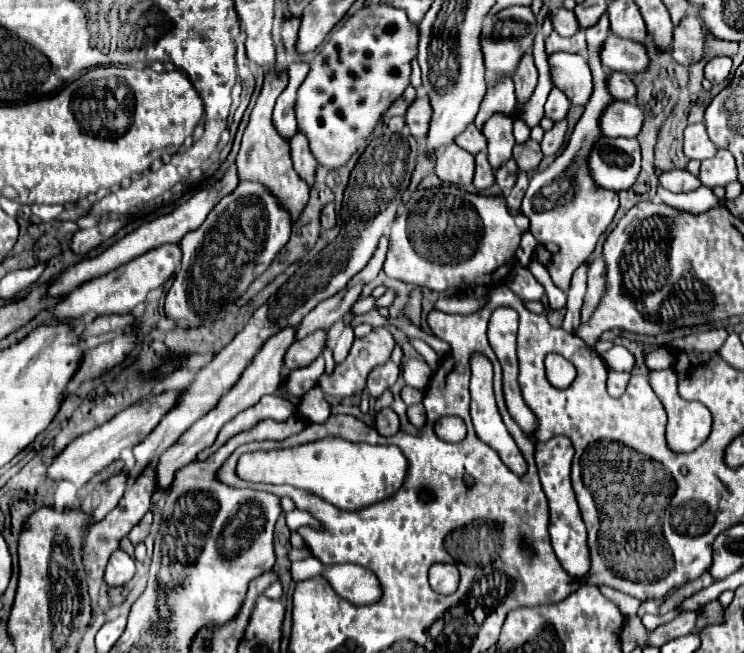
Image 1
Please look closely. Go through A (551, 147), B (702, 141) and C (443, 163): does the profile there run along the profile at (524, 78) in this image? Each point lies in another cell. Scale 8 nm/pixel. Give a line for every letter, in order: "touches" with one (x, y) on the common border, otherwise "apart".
A: apart
B: apart
C: apart

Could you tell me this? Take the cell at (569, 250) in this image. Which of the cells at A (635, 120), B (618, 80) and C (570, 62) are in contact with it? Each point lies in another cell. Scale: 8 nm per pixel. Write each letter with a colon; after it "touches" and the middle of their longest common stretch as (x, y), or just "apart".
A: touches (599, 116)
B: touches (607, 88)
C: touches (591, 78)

